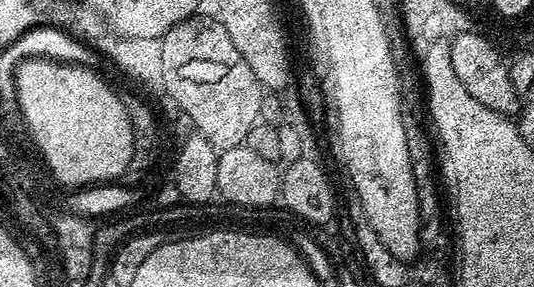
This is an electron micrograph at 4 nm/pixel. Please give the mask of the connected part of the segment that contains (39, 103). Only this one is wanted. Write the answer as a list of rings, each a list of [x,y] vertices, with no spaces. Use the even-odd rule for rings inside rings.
[[[27,59],[16,66],[16,99],[27,109],[36,137],[44,145],[55,170],[72,174],[72,141],[80,141],[80,181],[102,182],[108,174],[118,173],[129,157],[129,131],[124,112],[100,81],[93,80],[87,67],[51,59]]]

